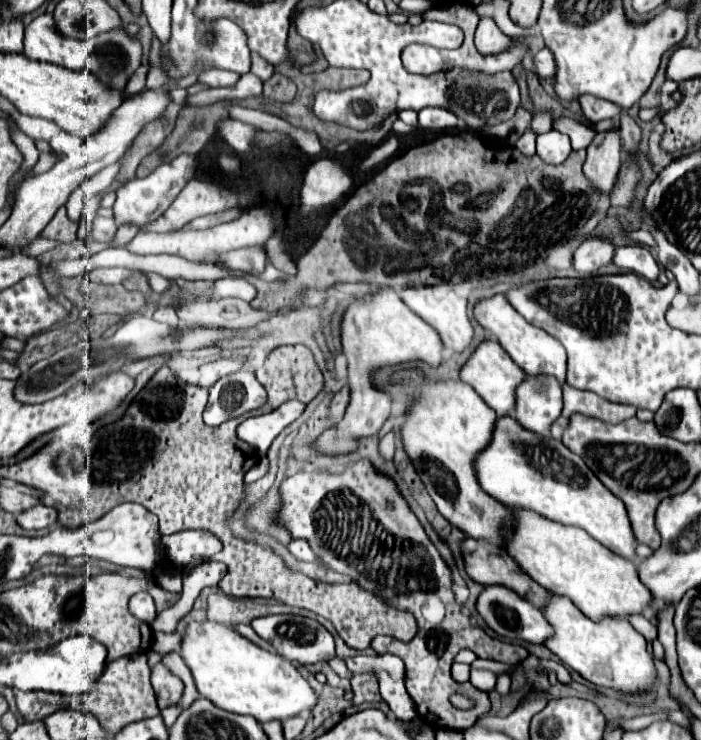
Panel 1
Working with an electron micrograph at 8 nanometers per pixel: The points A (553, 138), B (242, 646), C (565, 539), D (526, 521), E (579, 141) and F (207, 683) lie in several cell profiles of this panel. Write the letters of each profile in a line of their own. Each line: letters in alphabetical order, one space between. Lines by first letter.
A
B F
C D
E

